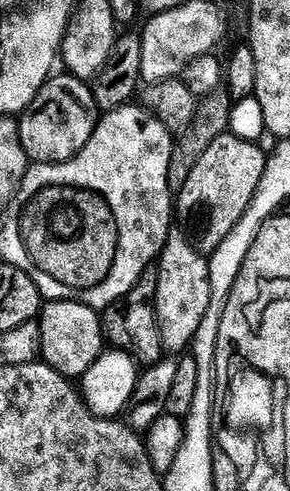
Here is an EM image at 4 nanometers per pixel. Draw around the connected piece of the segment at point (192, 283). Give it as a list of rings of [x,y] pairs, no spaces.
[[[171,231],[156,261],[159,281],[154,284],[154,314],[163,353],[182,354],[194,343],[196,330],[210,305],[210,266],[180,231]]]

